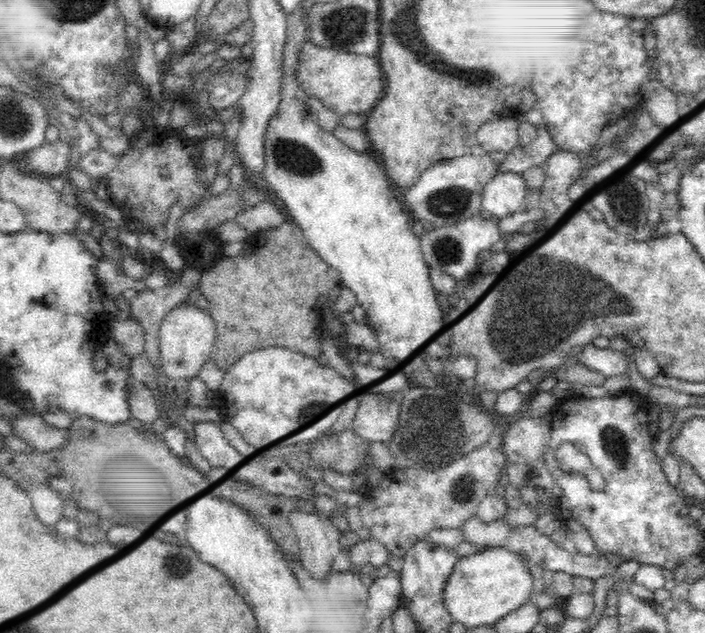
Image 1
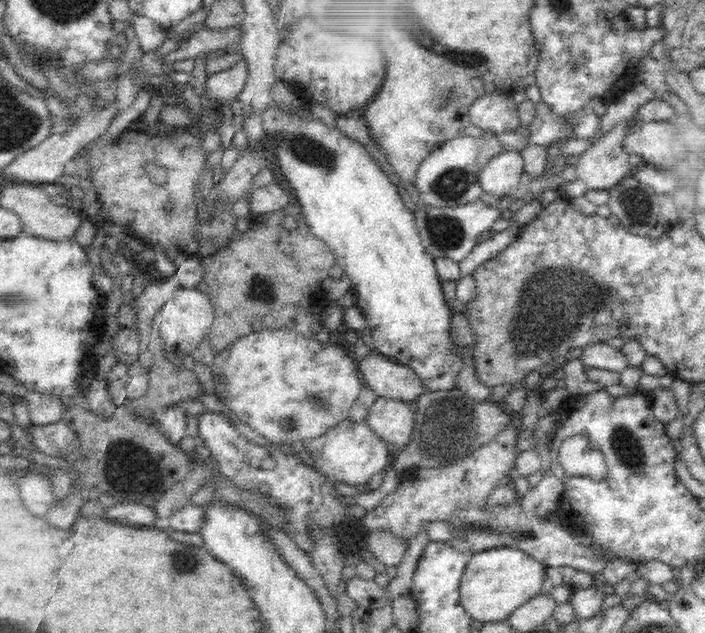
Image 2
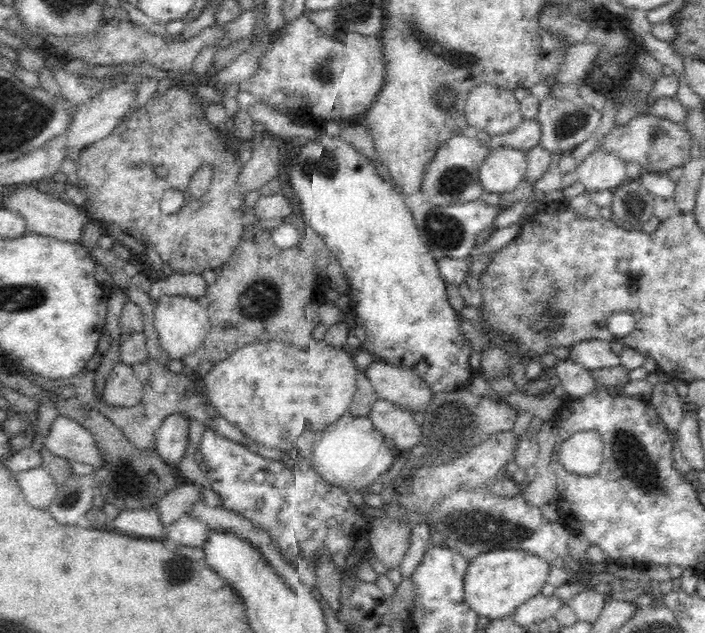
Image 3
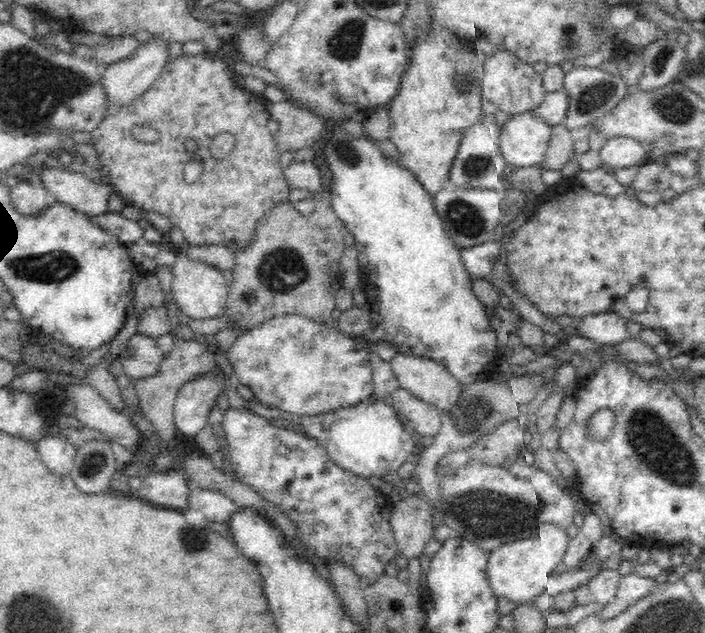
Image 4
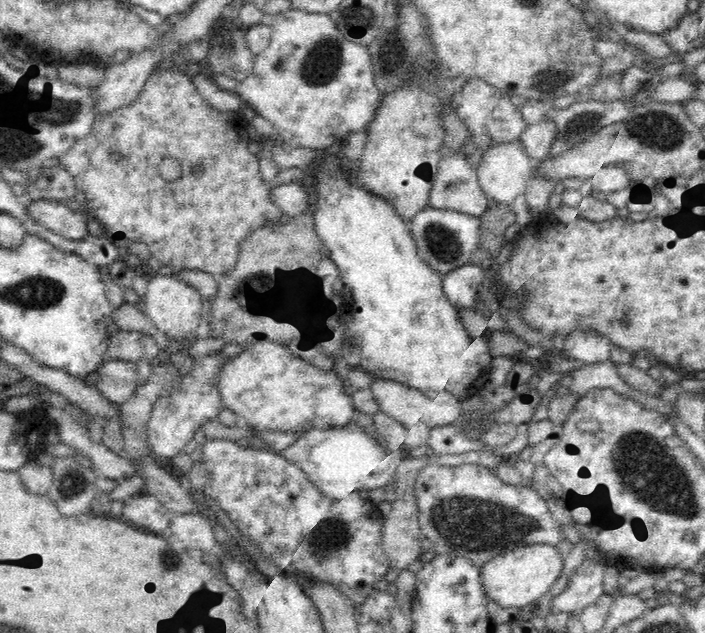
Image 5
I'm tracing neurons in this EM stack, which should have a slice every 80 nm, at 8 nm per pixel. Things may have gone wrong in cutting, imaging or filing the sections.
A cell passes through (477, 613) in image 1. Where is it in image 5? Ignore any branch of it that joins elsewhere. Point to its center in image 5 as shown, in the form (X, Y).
(519, 577)

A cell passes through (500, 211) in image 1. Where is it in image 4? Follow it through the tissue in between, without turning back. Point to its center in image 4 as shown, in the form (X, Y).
(524, 140)

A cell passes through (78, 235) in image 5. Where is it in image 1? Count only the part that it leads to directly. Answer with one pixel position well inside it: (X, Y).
(45, 212)

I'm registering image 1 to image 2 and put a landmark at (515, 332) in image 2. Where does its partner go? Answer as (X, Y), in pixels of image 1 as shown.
(505, 331)

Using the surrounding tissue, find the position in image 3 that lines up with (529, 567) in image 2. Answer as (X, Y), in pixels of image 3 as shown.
(527, 568)

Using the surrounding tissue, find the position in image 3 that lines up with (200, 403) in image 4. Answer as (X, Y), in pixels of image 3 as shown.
(180, 430)

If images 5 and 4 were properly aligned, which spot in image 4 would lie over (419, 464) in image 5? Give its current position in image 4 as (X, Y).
(433, 452)

